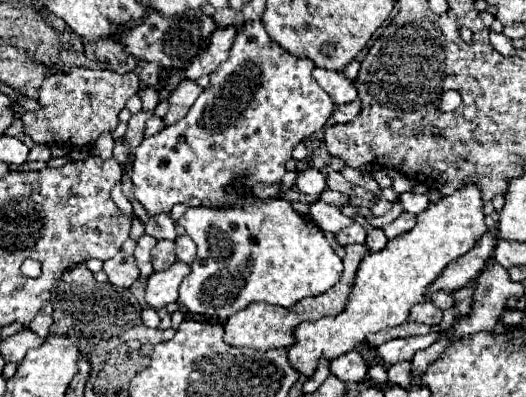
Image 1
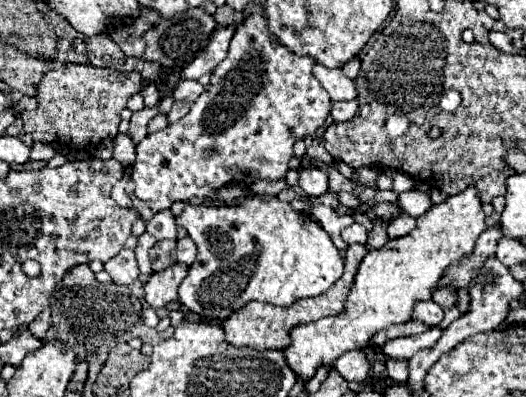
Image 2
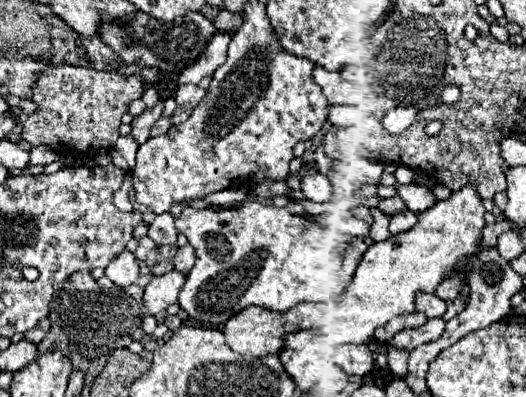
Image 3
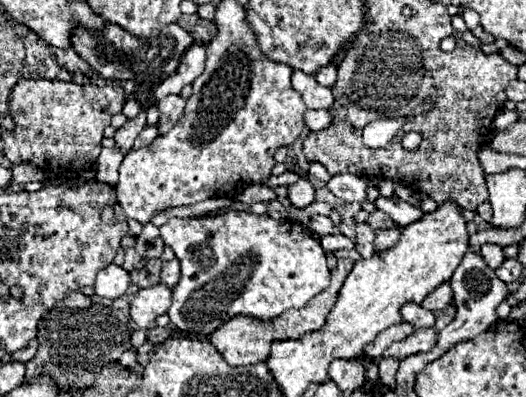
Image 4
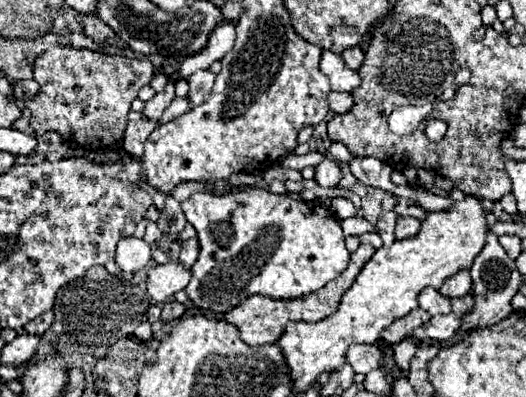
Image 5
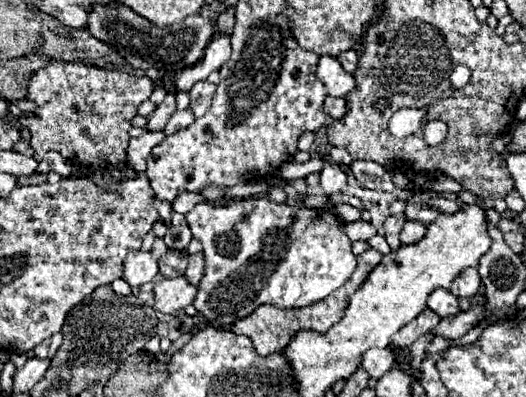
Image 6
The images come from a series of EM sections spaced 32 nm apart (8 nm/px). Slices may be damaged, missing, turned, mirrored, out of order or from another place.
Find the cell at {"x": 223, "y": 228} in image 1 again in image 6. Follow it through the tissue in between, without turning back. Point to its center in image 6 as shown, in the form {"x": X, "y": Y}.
{"x": 257, "y": 252}

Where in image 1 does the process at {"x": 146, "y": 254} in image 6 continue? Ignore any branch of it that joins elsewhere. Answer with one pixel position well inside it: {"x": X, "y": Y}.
{"x": 123, "y": 271}

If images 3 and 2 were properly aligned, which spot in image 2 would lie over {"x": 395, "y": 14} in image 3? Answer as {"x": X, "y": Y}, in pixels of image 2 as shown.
{"x": 394, "y": 19}

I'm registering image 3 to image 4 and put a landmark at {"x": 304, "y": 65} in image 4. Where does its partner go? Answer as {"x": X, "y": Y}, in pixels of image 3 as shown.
{"x": 327, "y": 58}

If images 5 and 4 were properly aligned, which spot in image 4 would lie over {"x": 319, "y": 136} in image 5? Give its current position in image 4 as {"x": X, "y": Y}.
{"x": 295, "y": 153}

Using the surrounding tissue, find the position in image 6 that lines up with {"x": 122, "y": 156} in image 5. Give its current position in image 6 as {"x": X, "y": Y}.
{"x": 124, "y": 173}

